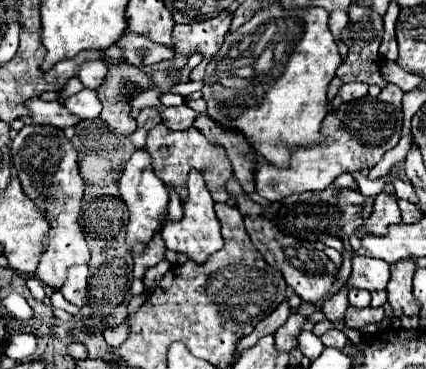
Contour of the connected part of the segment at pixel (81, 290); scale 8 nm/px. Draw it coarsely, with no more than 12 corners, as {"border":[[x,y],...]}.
{"border":[[87,265],[69,269],[61,293],[77,307],[87,301]]}

